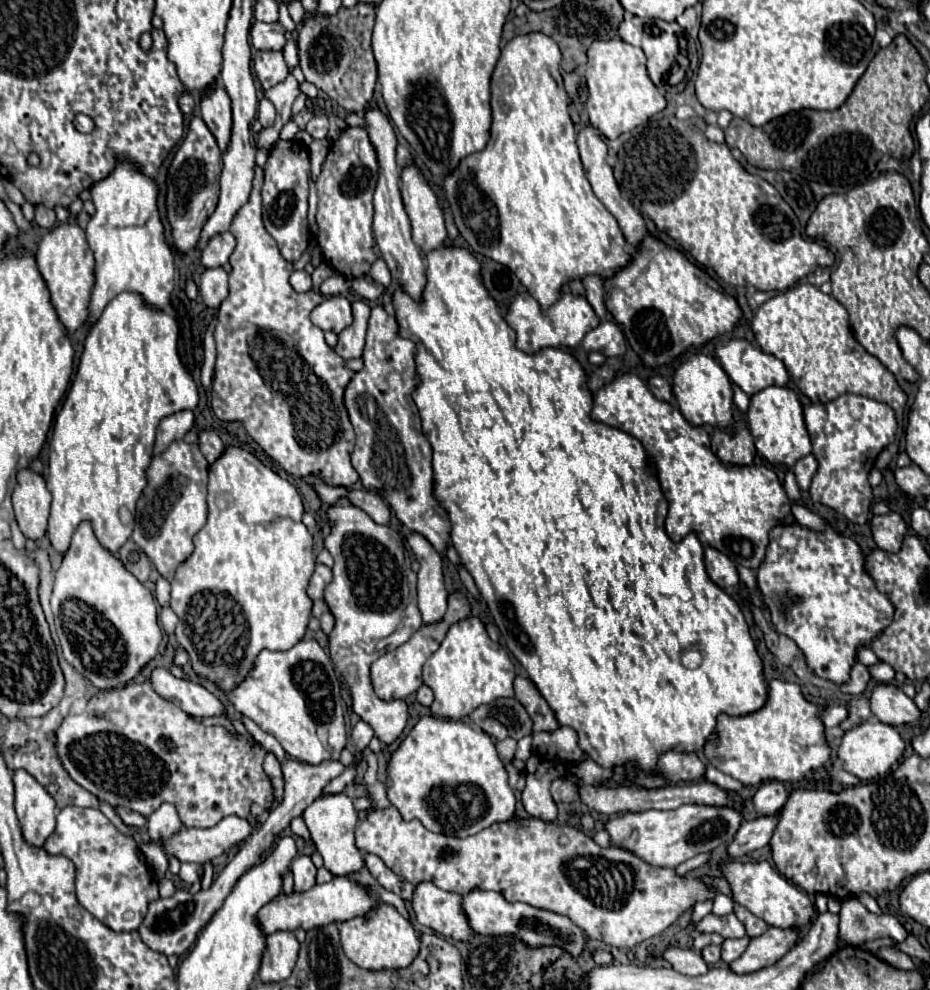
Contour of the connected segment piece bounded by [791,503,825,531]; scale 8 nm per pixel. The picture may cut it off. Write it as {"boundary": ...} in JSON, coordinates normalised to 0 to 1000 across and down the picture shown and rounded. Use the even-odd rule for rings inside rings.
{"boundary":[[[851,508],[851,515],[858,528],[871,534],[883,536],[887,533],[886,524],[863,510]]]}

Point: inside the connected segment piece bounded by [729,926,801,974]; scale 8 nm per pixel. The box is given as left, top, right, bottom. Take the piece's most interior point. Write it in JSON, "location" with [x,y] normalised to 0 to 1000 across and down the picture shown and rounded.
{"location":[822,960]}

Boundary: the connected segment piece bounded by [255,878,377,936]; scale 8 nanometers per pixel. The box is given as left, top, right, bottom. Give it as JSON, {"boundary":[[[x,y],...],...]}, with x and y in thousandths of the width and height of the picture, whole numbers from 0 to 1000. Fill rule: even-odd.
{"boundary":[[[358,887],[356,891],[332,897],[330,901],[313,901],[313,903],[302,901],[291,911],[287,911],[276,921],[274,927],[281,935],[281,941],[287,945],[298,939],[317,939],[317,937],[334,939],[334,937],[349,935],[354,931],[369,931],[371,927],[380,927],[384,923],[397,921],[403,915],[403,911],[405,909],[401,905],[397,905],[395,899],[390,895],[386,895],[384,891],[373,889],[373,887]]]}

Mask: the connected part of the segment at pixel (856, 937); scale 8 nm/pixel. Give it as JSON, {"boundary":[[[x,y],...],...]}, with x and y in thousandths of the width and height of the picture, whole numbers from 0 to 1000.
{"boundary":[[[922,907],[909,909],[902,925],[902,949],[915,956],[926,956],[949,945],[962,947],[965,952],[975,947],[975,941],[965,927],[956,923],[937,923]]]}

